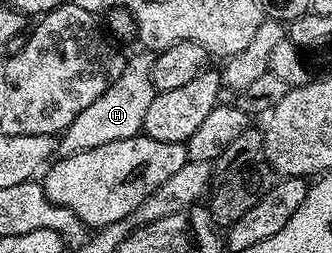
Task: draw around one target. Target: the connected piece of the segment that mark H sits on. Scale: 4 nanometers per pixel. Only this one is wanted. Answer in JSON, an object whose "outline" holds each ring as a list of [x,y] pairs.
{"outline":[[[139,56],[136,60],[128,59],[123,66],[121,78],[113,82],[93,102],[93,106],[85,106],[77,118],[68,126],[57,140],[57,152],[60,157],[72,156],[75,152],[93,150],[97,146],[105,146],[105,142],[117,142],[121,138],[133,138],[143,131],[145,113],[149,111],[149,102],[155,97],[156,91],[151,86],[152,57]]]}

